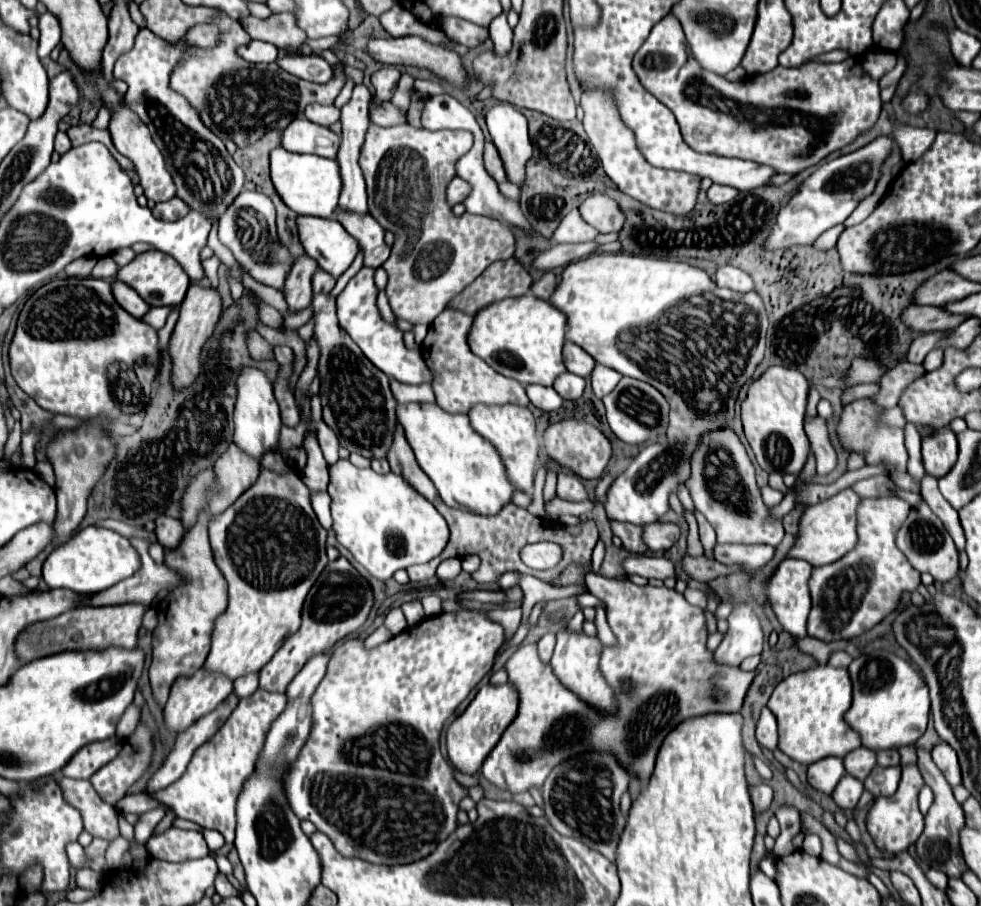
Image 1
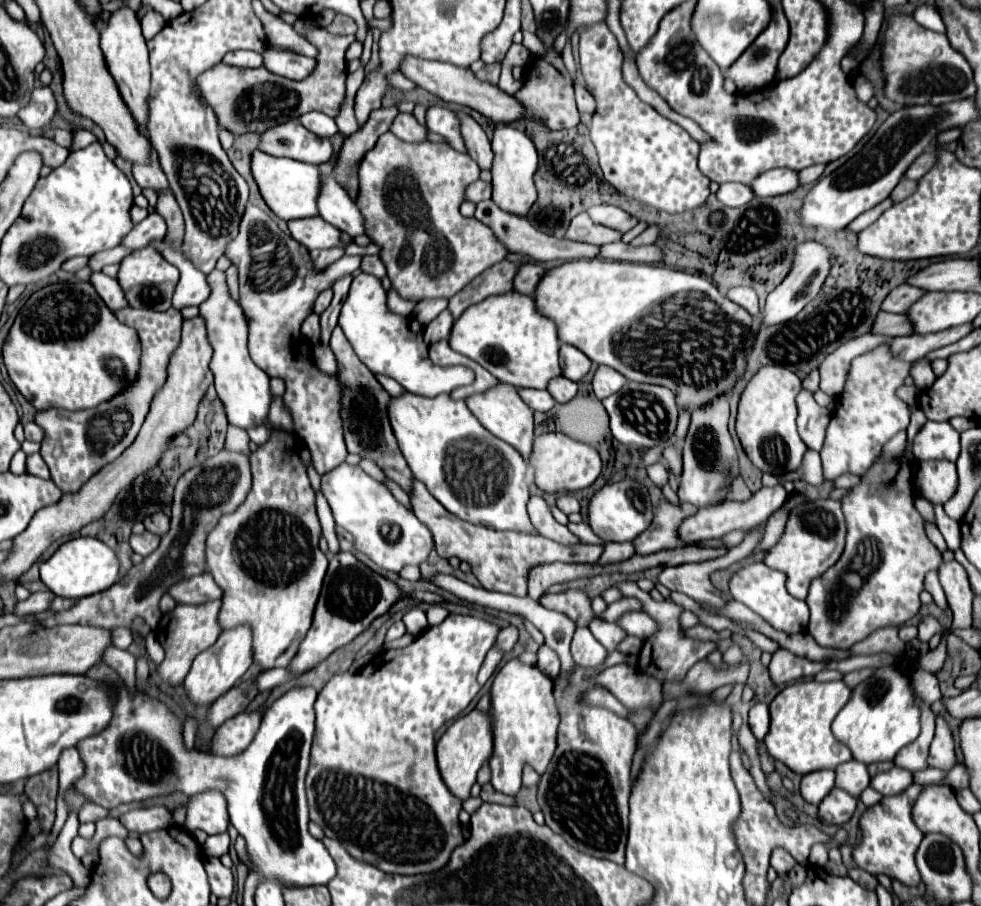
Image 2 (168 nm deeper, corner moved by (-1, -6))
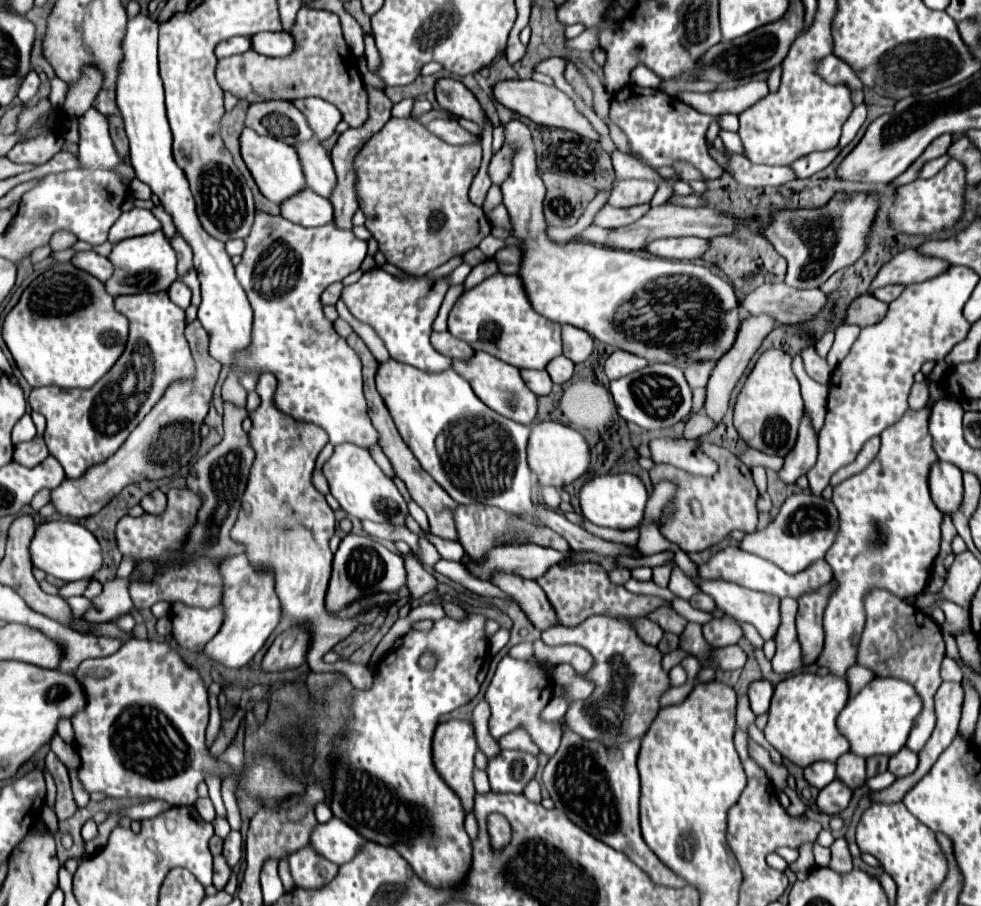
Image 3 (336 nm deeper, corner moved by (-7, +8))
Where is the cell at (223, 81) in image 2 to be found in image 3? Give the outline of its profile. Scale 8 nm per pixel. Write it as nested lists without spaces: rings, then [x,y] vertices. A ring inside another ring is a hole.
[[[301,8],[293,26],[293,38],[297,42],[297,50],[289,58],[267,58],[249,50],[245,54],[221,58],[217,62],[217,82],[225,92],[231,92],[239,100],[249,104],[263,100],[297,100],[307,96],[319,96],[331,104],[335,104],[343,120],[357,128],[367,120],[367,98],[361,74],[357,70],[357,58],[347,46],[339,16],[327,10]]]

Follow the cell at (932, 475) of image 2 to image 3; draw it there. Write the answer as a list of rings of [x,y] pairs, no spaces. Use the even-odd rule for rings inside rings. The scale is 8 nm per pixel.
[[[937,460],[931,464],[929,472],[929,490],[935,506],[951,514],[959,508],[961,496],[963,496],[963,472],[959,466],[951,462]]]

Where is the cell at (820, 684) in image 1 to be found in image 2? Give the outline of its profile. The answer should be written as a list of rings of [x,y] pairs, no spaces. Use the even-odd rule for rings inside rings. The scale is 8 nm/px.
[[[797,682],[785,686],[775,700],[769,704],[771,710],[771,728],[765,736],[765,746],[771,758],[783,762],[793,772],[805,776],[813,770],[837,768],[843,762],[849,762],[851,750],[841,744],[833,732],[831,722],[839,714],[839,710],[847,704],[851,690],[843,682]]]

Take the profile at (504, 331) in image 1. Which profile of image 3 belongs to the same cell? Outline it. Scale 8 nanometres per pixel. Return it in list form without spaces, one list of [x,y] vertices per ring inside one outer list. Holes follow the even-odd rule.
[[[495,274],[493,278],[487,278],[481,282],[481,286],[475,286],[473,290],[463,292],[461,302],[453,306],[453,314],[449,314],[449,332],[473,346],[473,350],[487,352],[507,364],[513,364],[517,368],[531,368],[531,370],[545,370],[545,366],[561,354],[561,324],[551,322],[537,314],[527,298],[523,280],[517,276],[505,276]]]

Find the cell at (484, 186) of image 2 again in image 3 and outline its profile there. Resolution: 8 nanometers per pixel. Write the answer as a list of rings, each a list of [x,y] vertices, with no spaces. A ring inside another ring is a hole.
[[[499,150],[497,154],[493,154],[491,162],[489,162],[489,178],[493,184],[501,184],[511,170],[511,162],[509,162],[509,150]]]

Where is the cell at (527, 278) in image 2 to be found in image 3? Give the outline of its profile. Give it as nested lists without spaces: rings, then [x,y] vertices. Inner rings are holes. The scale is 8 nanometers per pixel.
[[[507,246],[495,254],[497,264],[501,264],[503,274],[519,274],[521,270],[521,260],[523,260],[523,250],[517,246]]]

